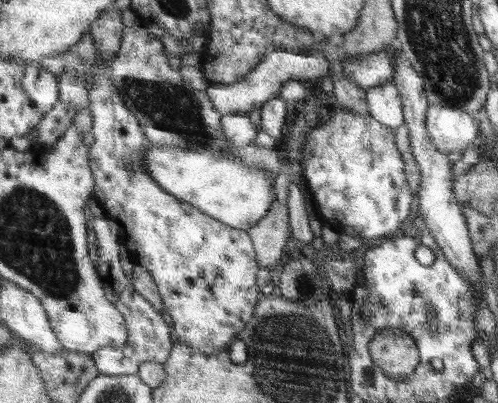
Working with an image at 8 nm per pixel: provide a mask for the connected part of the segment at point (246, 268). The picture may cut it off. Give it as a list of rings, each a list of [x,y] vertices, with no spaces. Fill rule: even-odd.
[[[99,59],[95,70],[95,82],[89,87],[89,106],[93,116],[92,133],[95,141],[90,149],[91,168],[96,174],[96,194],[94,198],[104,210],[105,218],[119,224],[119,241],[123,243],[134,263],[145,267],[155,280],[163,296],[164,308],[173,320],[176,342],[193,347],[203,354],[213,355],[229,346],[246,325],[252,321],[253,308],[259,298],[255,284],[257,260],[255,247],[248,231],[239,230],[211,218],[204,211],[183,202],[163,190],[144,165],[144,150],[151,144],[144,133],[140,121],[129,110],[114,82],[109,78],[107,59]]]

